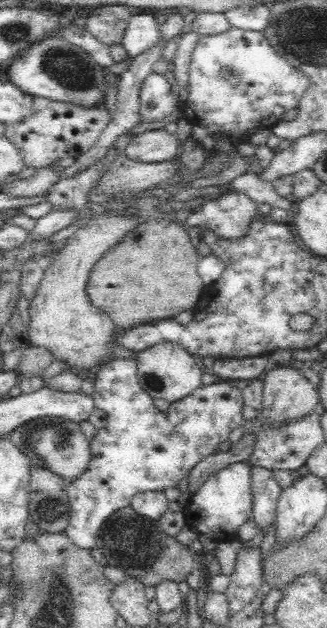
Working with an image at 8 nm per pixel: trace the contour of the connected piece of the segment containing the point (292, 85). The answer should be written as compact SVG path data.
M236 27L213 35L199 36L188 64L189 94L184 102L183 117L195 129L195 140L202 142L206 151L206 162L211 155L223 153L239 157L238 146L248 140L256 130L272 128L280 122L283 112L292 111L299 106L306 93L309 80L306 73L290 65L278 55L262 31L242 30Z

